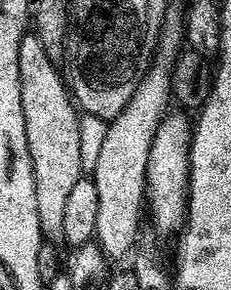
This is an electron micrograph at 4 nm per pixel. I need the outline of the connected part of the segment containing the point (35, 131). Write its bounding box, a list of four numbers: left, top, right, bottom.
[19,34,83,238]

